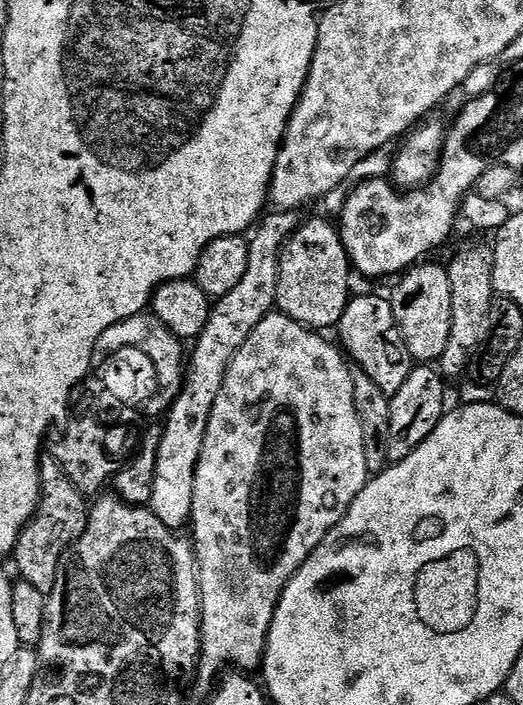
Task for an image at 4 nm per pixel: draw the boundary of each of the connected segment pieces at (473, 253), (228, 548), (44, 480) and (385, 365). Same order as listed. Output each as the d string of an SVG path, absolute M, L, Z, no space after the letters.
M472 244L464 248L446 267L450 278L450 302L452 303L452 321L450 322L450 342L446 342L446 350L442 350L438 368L445 377L460 376L469 371L478 353L488 341L488 329L493 317L492 275L494 274L493 245Z
M279 310L269 312L266 318L262 318L262 322L258 322L258 326L254 326L250 338L242 342L238 354L234 354L226 370L226 378L222 378L222 390L218 390L218 398L214 398L214 406L210 410L206 438L202 442L202 452L196 466L190 521L190 536L196 553L196 577L200 583L200 658L194 680L204 688L211 689L217 683L227 664L233 664L236 667L233 669L236 670L261 667L276 603L282 598L290 578L324 541L329 530L347 514L348 507L352 505L354 498L358 498L370 479L366 466L366 446L362 446L362 422L358 422L358 410L354 406L353 369L345 353L335 343L332 345L320 336L323 335L319 331L305 328L289 316L283 316Z
M45 455L40 461L40 501L36 507L36 513L32 515L29 524L20 531L20 537L16 543L14 561L16 560L16 568L20 571L19 579L30 582L30 586L34 586L46 594L52 591L58 574L58 562L62 558L62 554L80 537L88 525L90 504L89 501L84 500L87 500L85 493L80 492L78 486L74 486L74 482L70 482L70 478L66 478L66 470L62 470L55 455Z
M353 295L340 319L339 332L341 340L339 343L342 345L343 351L347 353L354 364L357 363L355 365L359 371L373 379L378 388L389 398L402 387L402 382L406 382L406 378L410 378L414 361L410 350L406 350L402 330L394 318L392 301L387 295Z

